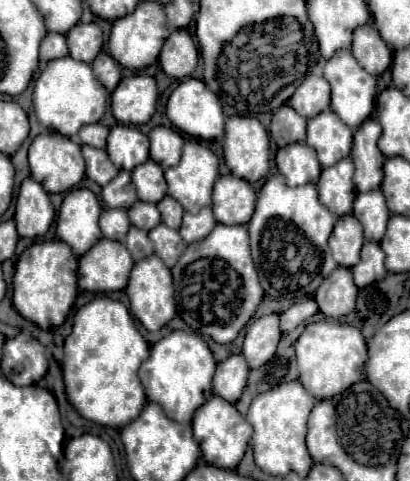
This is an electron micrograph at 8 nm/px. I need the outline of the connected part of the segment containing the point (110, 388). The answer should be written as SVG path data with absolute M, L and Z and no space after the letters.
M99 296L81 307L75 313L75 323L71 335L65 339L65 361L63 361L63 379L65 379L65 391L73 407L81 413L81 417L109 425L109 427L125 427L133 419L139 417L139 411L145 407L145 391L143 385L137 377L139 365L147 359L149 355L149 343L141 337L137 331L127 307L121 301L107 299L107 296Z

